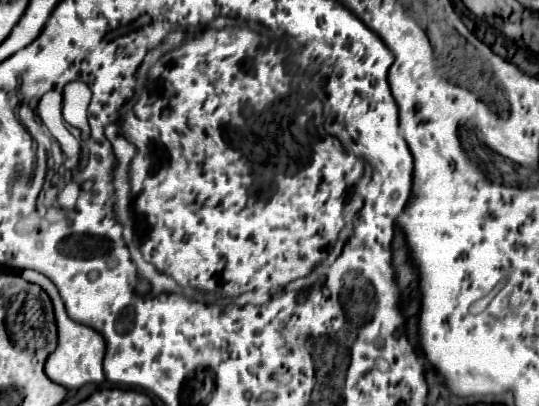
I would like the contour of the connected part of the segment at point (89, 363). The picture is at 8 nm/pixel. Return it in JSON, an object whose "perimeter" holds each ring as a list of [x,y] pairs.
{"perimeter":[[[22,271],[22,277],[26,281],[32,281],[36,285],[44,287],[44,291],[48,293],[48,297],[52,299],[52,305],[54,305],[54,315],[56,315],[56,323],[58,323],[58,347],[46,359],[46,375],[66,389],[80,389],[86,383],[102,383],[104,381],[102,359],[104,359],[104,351],[106,351],[106,343],[104,343],[102,335],[68,317],[56,285],[48,277],[44,277],[38,271]]]}

